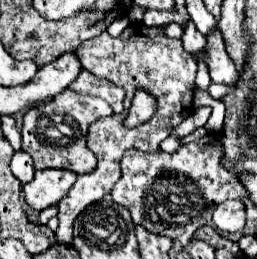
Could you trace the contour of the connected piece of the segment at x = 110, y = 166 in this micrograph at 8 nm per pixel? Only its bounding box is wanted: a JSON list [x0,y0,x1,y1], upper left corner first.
[56,23,198,243]

